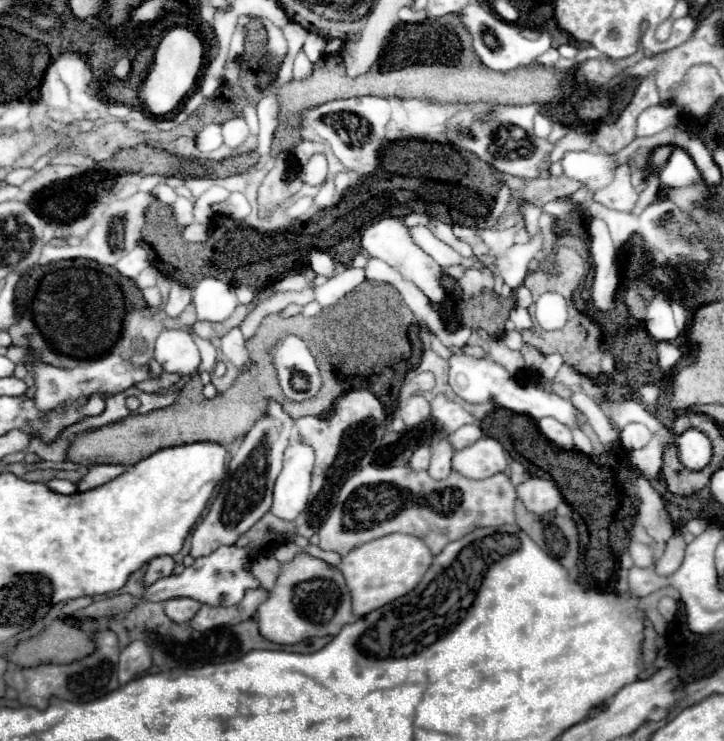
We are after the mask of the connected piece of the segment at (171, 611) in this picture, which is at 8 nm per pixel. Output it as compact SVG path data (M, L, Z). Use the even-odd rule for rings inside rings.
M178 597L178 599L170 599L164 603L166 615L174 621L174 623L190 623L192 617L196 615L196 611L200 609L200 603L194 599L186 599L186 597Z

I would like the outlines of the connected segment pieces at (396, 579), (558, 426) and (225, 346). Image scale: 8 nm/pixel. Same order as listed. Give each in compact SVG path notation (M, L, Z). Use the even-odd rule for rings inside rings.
M390 533L352 549L348 555L342 557L338 569L342 571L348 583L352 595L352 611L356 617L362 617L410 593L420 583L430 563L432 563L432 553L422 539L404 533Z
M544 417L544 419L538 421L538 427L544 433L544 437L552 445L556 445L558 449L562 449L562 451L576 451L576 445L574 445L570 429L566 425L562 425L560 421L556 421L552 417Z
M230 329L220 341L220 349L224 353L224 359L230 361L238 371L244 371L252 365L250 353L246 349L246 339L240 329Z

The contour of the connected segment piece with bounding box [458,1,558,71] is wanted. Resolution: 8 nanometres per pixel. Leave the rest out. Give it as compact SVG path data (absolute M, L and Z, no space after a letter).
M478 1L466 5L462 11L458 11L458 19L462 21L462 25L468 29L468 33L472 35L472 43L474 43L474 51L478 53L478 57L482 59L482 63L494 71L512 71L514 67L528 67L534 65L536 57L542 55L546 49L550 49L550 41L552 35L550 31L556 29L556 19L550 19L546 23L546 29L542 31L540 39L536 41L528 41L520 35L518 27L514 23L508 23L504 19L500 19L496 13L492 13L492 9L482 7Z

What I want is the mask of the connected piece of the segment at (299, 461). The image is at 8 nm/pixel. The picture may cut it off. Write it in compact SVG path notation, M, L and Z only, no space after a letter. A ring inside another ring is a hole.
M302 441L288 445L284 467L274 485L272 513L280 519L296 519L308 505L310 479L314 467L314 449Z

